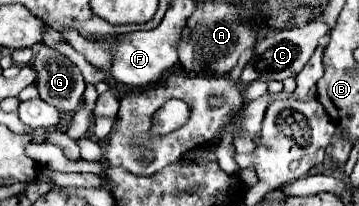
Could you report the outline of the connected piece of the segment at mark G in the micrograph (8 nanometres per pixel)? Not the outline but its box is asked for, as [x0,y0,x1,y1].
[33,46,85,112]

